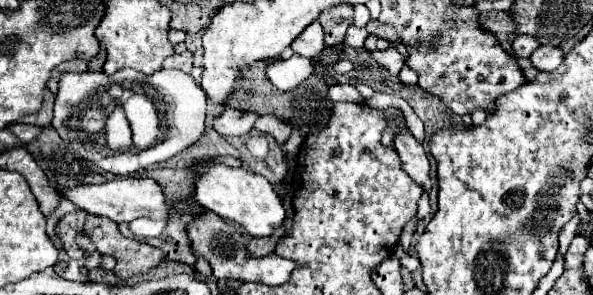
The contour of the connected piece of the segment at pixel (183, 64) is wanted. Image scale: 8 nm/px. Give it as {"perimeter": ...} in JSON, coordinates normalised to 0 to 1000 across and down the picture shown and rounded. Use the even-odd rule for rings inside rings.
{"perimeter":[[[310,173],[307,186],[290,186],[283,200],[277,200],[277,234],[304,234],[310,247],[324,241],[324,180]]]}

